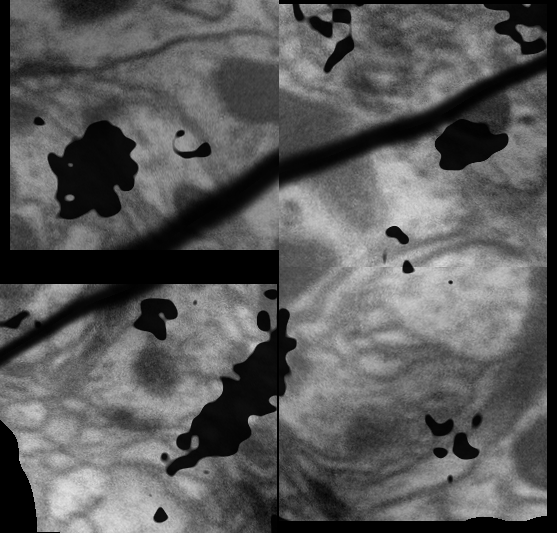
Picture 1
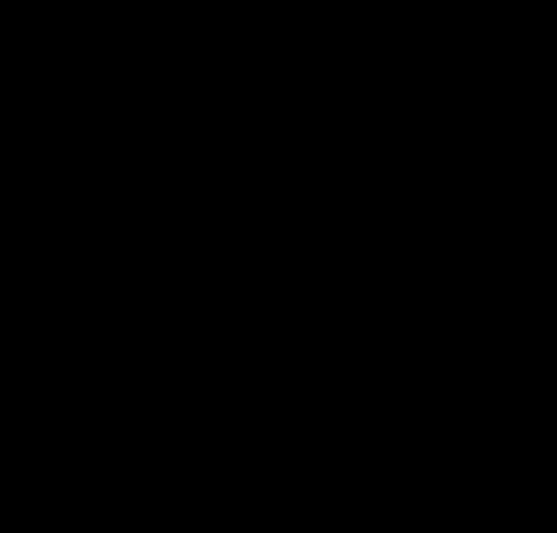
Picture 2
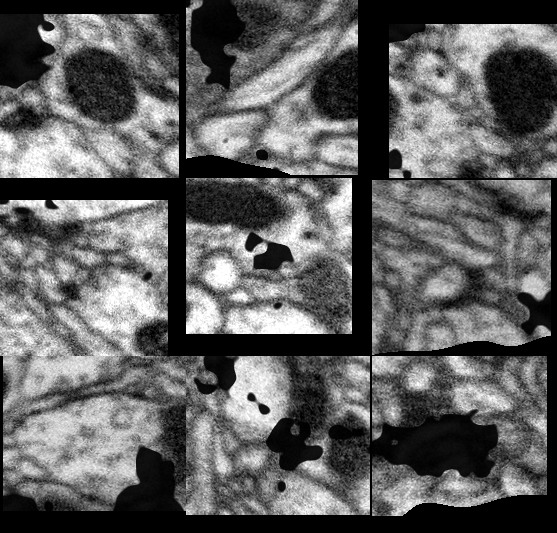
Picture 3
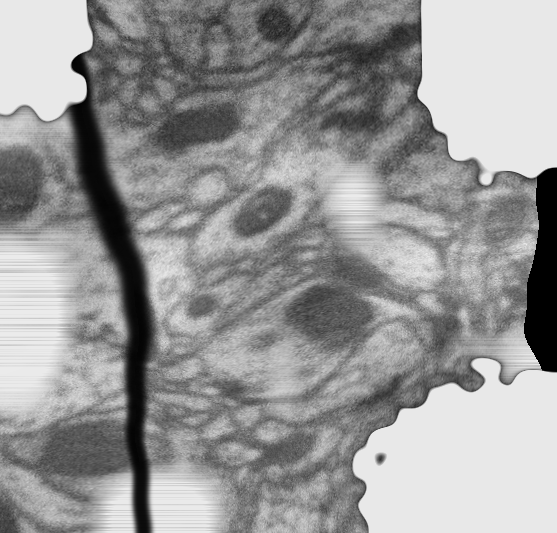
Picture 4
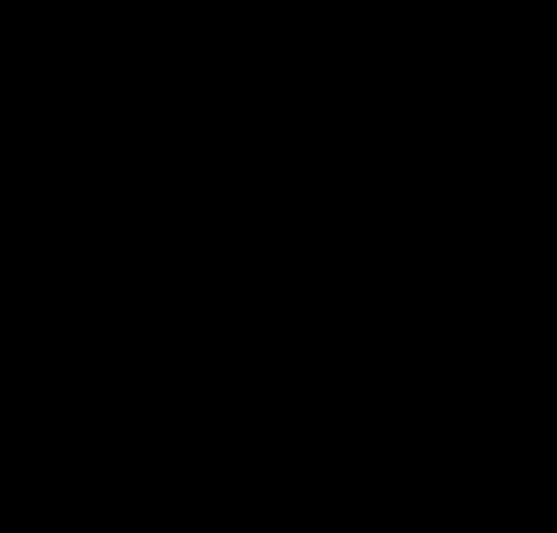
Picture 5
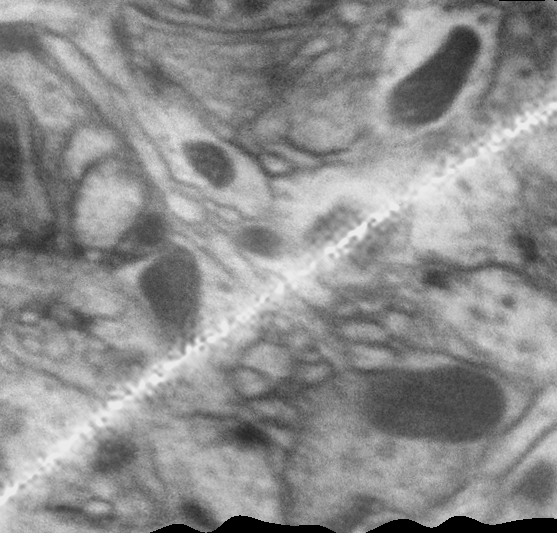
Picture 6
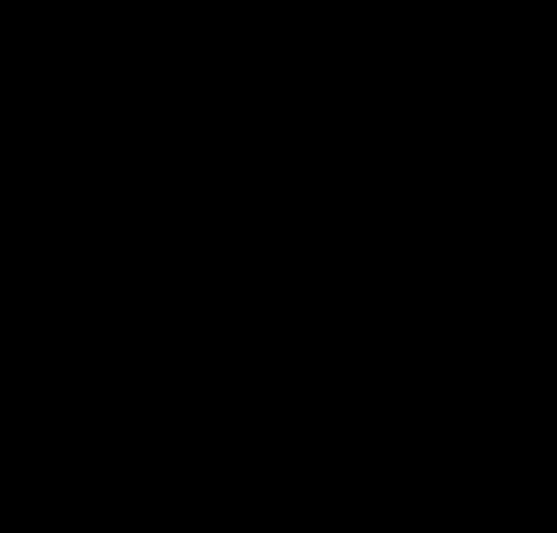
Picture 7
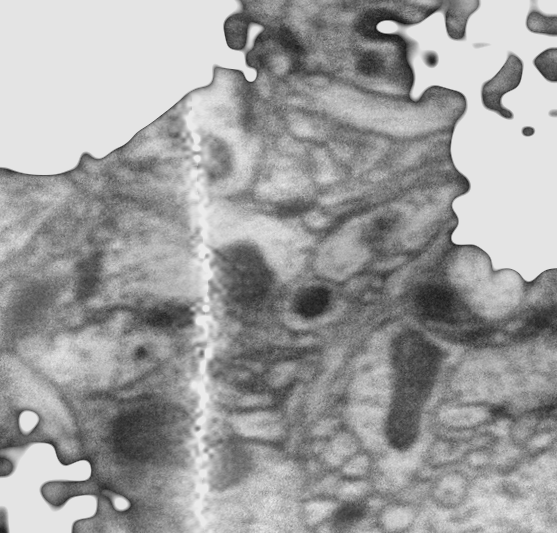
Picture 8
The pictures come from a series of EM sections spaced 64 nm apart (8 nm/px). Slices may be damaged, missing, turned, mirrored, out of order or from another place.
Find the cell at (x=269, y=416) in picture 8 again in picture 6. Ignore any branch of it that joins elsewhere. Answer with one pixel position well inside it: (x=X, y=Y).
(x=366, y=358)

